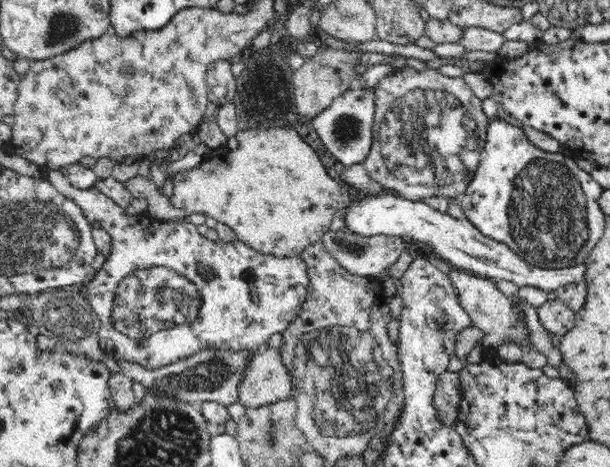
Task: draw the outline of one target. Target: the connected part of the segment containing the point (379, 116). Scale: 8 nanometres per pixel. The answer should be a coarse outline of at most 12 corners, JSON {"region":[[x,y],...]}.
{"region":[[407,66],[373,91],[369,176],[462,195],[490,118],[463,78]]}

